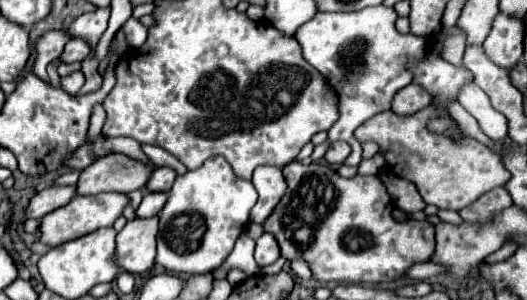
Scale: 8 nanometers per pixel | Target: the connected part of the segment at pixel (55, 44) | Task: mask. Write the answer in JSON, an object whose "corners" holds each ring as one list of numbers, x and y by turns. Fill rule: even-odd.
{"corners":[[47,32,47,34,43,34,41,38,39,38,39,42,37,42,37,62,35,62,35,74,41,78,41,80,45,80,47,84,49,84,49,76,47,76,47,64,51,62,51,60,55,60,55,58,59,58,61,56,61,52,63,52,63,48,65,48,65,44,71,40,71,36,67,34,67,32]]}

